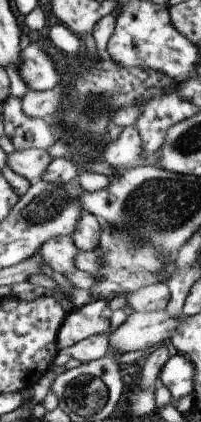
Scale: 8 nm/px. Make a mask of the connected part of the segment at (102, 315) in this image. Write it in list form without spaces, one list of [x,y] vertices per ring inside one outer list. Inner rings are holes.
[[[96,300],[66,315],[57,335],[58,350],[109,332],[112,314],[108,301]]]

